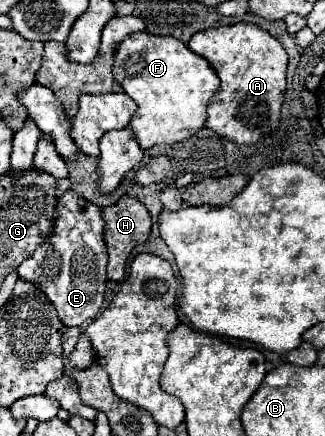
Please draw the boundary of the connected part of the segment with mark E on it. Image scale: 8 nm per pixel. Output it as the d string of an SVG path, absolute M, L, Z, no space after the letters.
M68 190L56 202L56 218L52 224L52 232L42 240L36 252L18 266L20 280L26 280L38 286L48 296L48 300L54 304L60 320L66 326L82 326L94 320L98 310L102 308L104 292L106 292L106 262L108 262L106 244L104 244L102 234L104 234L104 224L102 224L100 208L88 202L86 198L82 198L78 192Z

